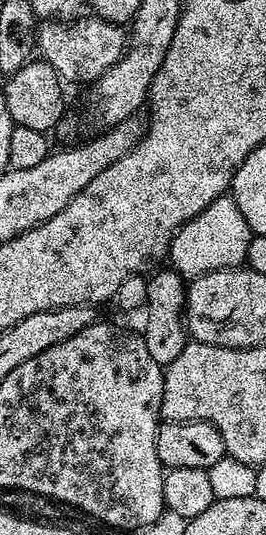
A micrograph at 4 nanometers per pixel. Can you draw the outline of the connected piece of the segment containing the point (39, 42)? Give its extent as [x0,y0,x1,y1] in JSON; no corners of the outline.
[36,17,128,84]

